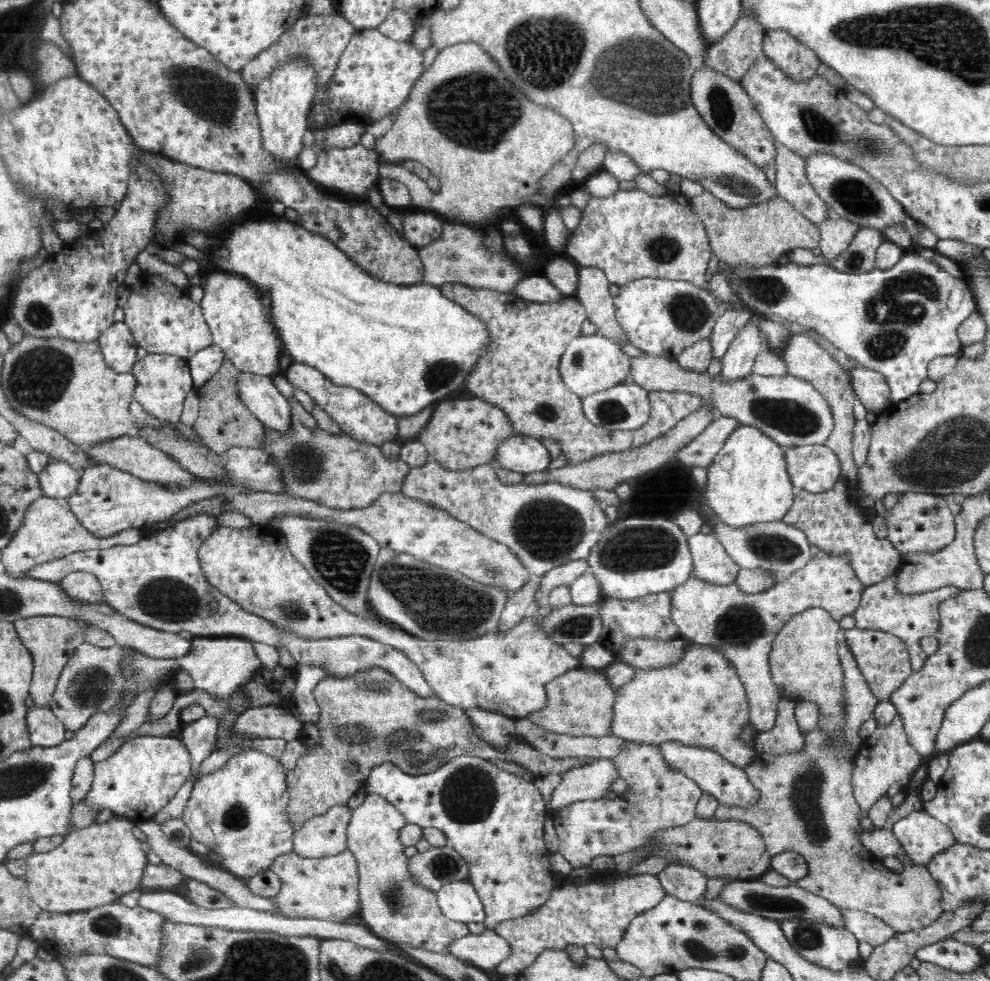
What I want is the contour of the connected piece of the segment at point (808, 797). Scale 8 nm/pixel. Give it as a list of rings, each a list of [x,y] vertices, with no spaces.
[[[840,637],[838,656],[844,670],[844,748],[833,748],[831,738],[816,728],[806,735],[806,748],[802,752],[786,752],[786,754],[758,753],[752,763],[744,768],[748,779],[760,791],[759,802],[750,809],[740,807],[718,806],[711,816],[712,820],[739,820],[753,826],[763,838],[765,851],[772,857],[794,851],[805,858],[808,866],[807,875],[794,882],[798,887],[829,900],[839,909],[861,910],[872,914],[891,926],[896,932],[905,933],[914,929],[924,928],[932,924],[943,913],[940,906],[941,896],[938,883],[932,878],[925,865],[905,865],[896,873],[890,869],[880,870],[876,856],[866,850],[859,841],[859,834],[864,831],[859,818],[868,816],[860,809],[853,795],[851,776],[855,769],[855,758],[863,746],[864,739],[858,736],[860,726],[873,718],[878,697],[870,691],[868,683],[859,670],[850,647]]]

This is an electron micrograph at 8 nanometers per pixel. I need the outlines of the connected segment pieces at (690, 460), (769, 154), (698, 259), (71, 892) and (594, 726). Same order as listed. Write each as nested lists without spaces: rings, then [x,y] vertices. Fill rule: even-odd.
[[[718,415],[692,442],[678,450],[676,458],[687,467],[706,468],[720,452],[728,436],[740,425],[736,418]]]
[[[704,64],[696,70],[691,79],[691,101],[712,132],[734,150],[746,156],[746,160],[762,170],[768,164],[774,163],[778,142],[766,127],[741,83],[732,81],[722,73],[716,73],[716,70],[708,69]]]
[[[618,190],[608,197],[593,197],[582,208],[582,220],[576,230],[571,231],[564,248],[568,258],[578,266],[598,267],[605,272],[612,284],[625,285],[639,278],[667,278],[685,280],[704,288],[707,265],[713,256],[706,227],[692,205],[684,197],[670,194],[654,197],[642,190]]]
[[[113,814],[106,822],[74,829],[48,852],[27,856],[28,870],[22,878],[27,882],[30,898],[41,910],[68,913],[118,902],[122,894],[137,890],[149,862],[146,842],[134,837],[135,825]]]
[[[574,668],[545,684],[546,706],[530,713],[527,719],[536,726],[575,737],[605,737],[612,734],[612,718],[617,687],[602,672]]]

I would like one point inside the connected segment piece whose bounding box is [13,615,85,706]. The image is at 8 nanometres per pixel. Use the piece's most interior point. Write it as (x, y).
(51, 639)

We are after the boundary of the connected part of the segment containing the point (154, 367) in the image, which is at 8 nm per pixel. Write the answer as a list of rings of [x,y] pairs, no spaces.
[[[148,353],[134,363],[131,371],[136,377],[132,396],[143,406],[143,409],[148,414],[169,423],[180,421],[184,399],[194,388],[187,361],[173,354]]]

